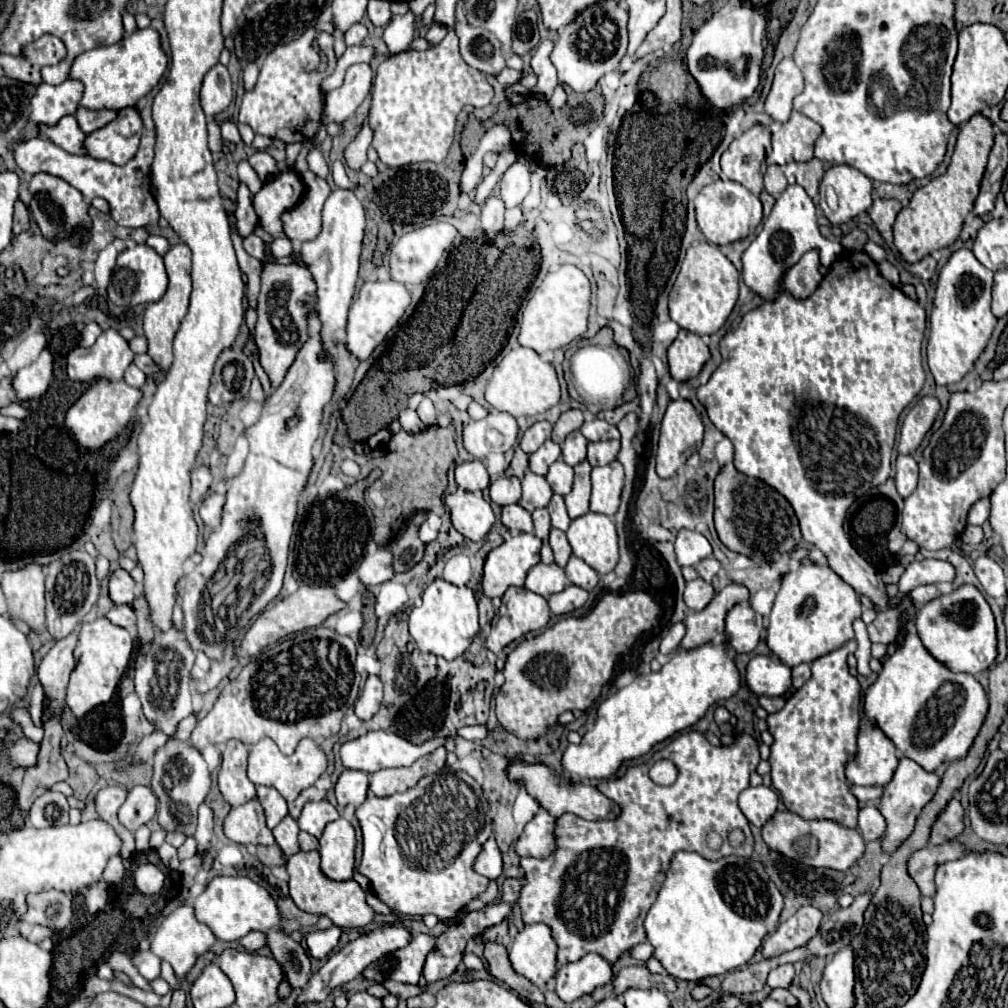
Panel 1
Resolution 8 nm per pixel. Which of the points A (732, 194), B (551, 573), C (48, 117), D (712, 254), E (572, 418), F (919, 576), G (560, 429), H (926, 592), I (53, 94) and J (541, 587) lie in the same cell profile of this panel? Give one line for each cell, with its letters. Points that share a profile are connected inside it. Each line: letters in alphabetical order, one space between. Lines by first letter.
A
B J
C I
D
E G
F
H

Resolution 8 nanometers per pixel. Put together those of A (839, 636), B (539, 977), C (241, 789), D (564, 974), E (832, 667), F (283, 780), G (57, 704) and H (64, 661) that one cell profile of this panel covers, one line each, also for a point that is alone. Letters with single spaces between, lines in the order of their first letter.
A
B
C
D
E
F
G H

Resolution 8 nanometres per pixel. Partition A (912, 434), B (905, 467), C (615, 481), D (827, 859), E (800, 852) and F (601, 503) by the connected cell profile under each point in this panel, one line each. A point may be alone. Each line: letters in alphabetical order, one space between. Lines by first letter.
A
B
C F
D E

